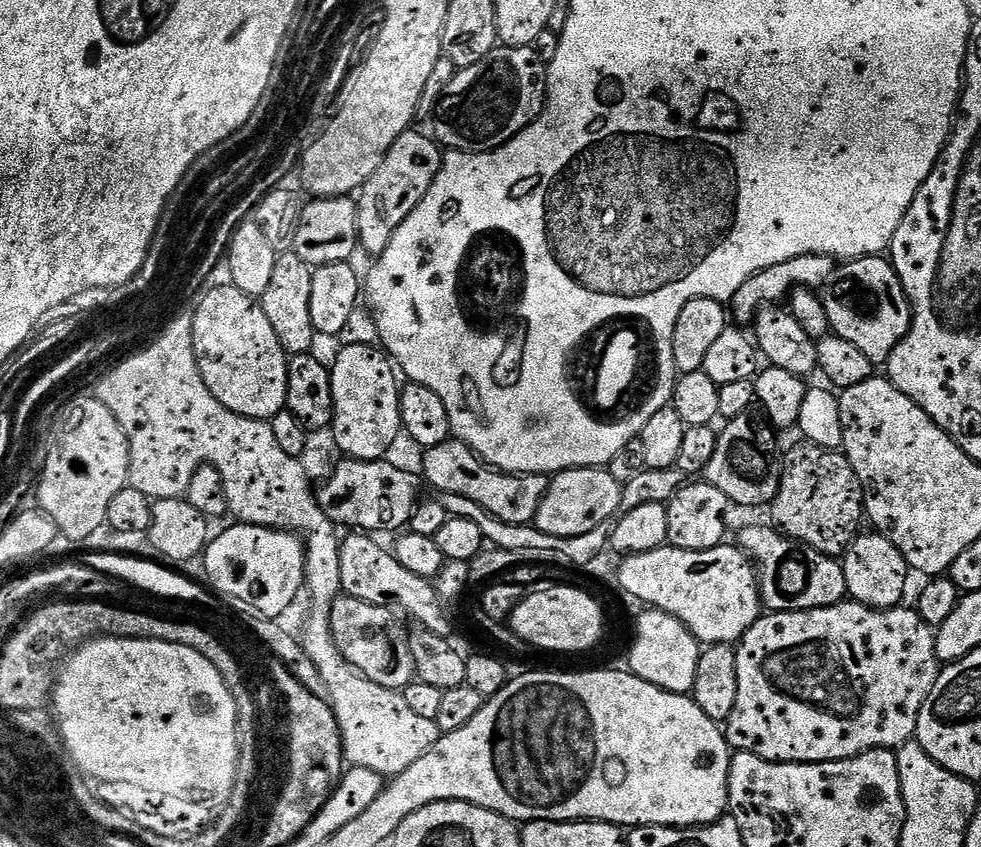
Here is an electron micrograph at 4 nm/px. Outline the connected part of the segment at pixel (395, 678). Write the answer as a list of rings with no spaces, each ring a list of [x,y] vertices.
[[[341,594],[332,604],[328,624],[331,626],[335,645],[348,664],[355,666],[370,682],[400,692],[413,683],[417,675],[411,639],[400,624],[399,618],[401,619],[391,608],[383,608]]]

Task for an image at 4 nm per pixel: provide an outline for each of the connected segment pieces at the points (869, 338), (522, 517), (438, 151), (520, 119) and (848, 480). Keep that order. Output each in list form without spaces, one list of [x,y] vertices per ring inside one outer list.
[[[877,254],[849,260],[835,269],[834,280],[835,283],[827,289],[828,297],[825,295],[822,300],[828,315],[829,329],[835,335],[846,338],[846,342],[858,346],[858,350],[862,350],[862,354],[866,354],[866,358],[870,358],[873,365],[883,365],[900,345],[902,338],[906,338],[906,334],[912,329],[912,302],[894,270],[891,259]]]
[[[455,438],[427,449],[423,455],[423,479],[428,479],[437,493],[462,494],[462,498],[478,502],[478,506],[485,508],[491,516],[507,524],[532,524],[535,521],[538,506],[548,489],[547,475],[501,472],[485,464],[475,450]]]
[[[416,131],[403,132],[382,158],[378,170],[370,174],[370,178],[358,193],[358,244],[361,249],[365,248],[372,258],[380,257],[386,246],[390,246],[390,238],[394,238],[398,226],[402,226],[402,222],[410,218],[418,202],[426,198],[434,178],[444,165],[441,145],[431,135],[423,136]]]
[[[498,46],[482,62],[462,68],[436,103],[434,136],[454,152],[492,152],[528,128],[544,111],[548,94],[548,69],[535,47]]]
[[[800,442],[797,448],[792,448],[786,452],[786,459],[782,464],[780,489],[770,505],[770,511],[772,511],[773,520],[771,523],[791,540],[797,540],[799,544],[810,546],[827,556],[840,558],[848,551],[848,547],[851,546],[861,531],[860,520],[862,524],[866,516],[864,488],[860,485],[860,479],[854,466],[850,466],[843,451]]]

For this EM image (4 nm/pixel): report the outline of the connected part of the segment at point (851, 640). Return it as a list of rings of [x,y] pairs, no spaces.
[[[841,602],[834,606],[815,608],[805,612],[768,612],[758,619],[748,630],[736,648],[738,658],[738,702],[734,702],[734,714],[726,722],[729,745],[736,752],[758,754],[775,764],[824,764],[827,760],[848,760],[851,756],[861,756],[873,748],[895,750],[907,740],[913,739],[918,726],[918,714],[934,690],[934,682],[940,676],[942,667],[936,656],[936,633],[920,617],[915,607],[868,608],[855,602]]]

